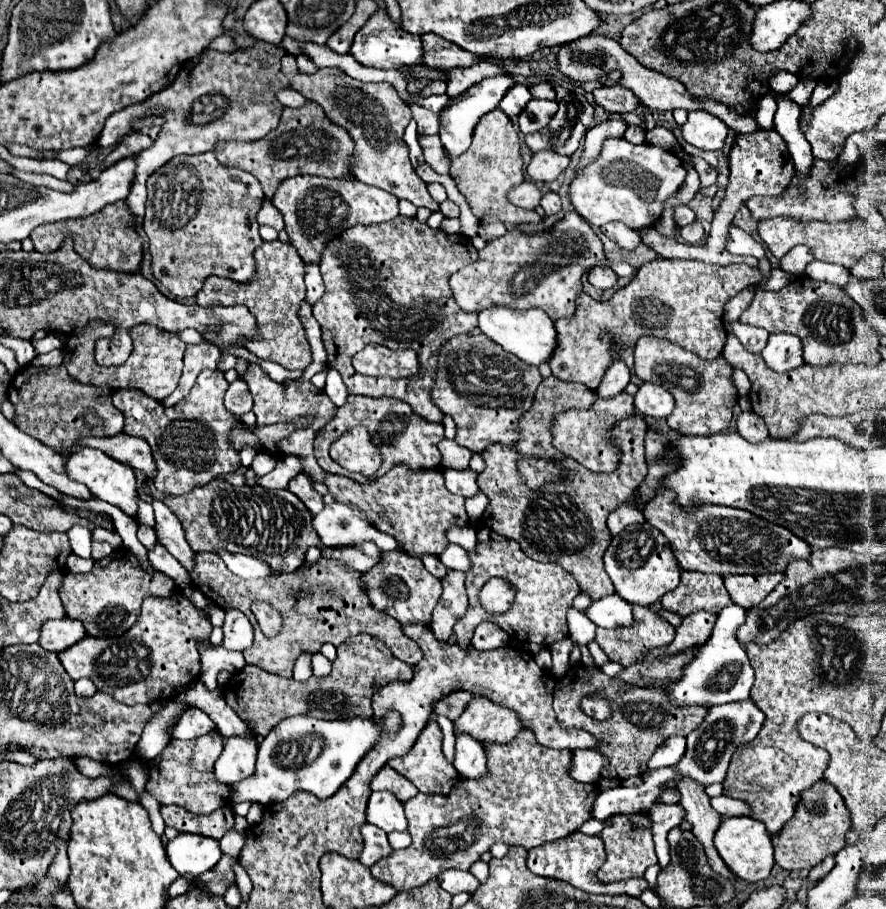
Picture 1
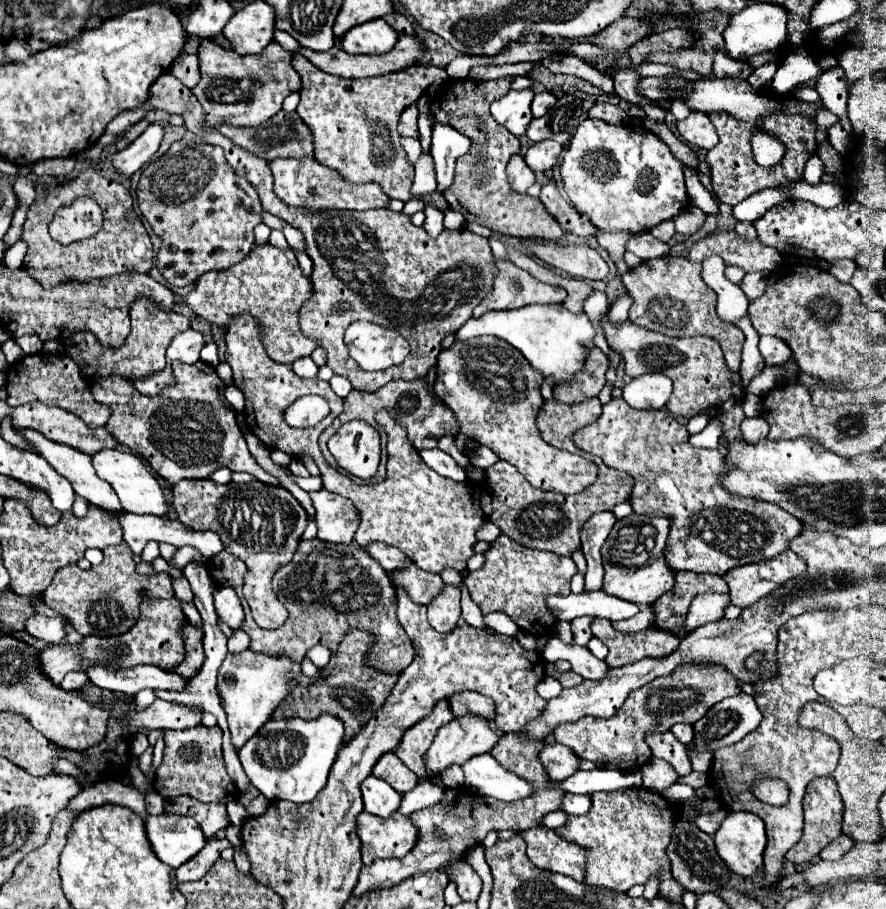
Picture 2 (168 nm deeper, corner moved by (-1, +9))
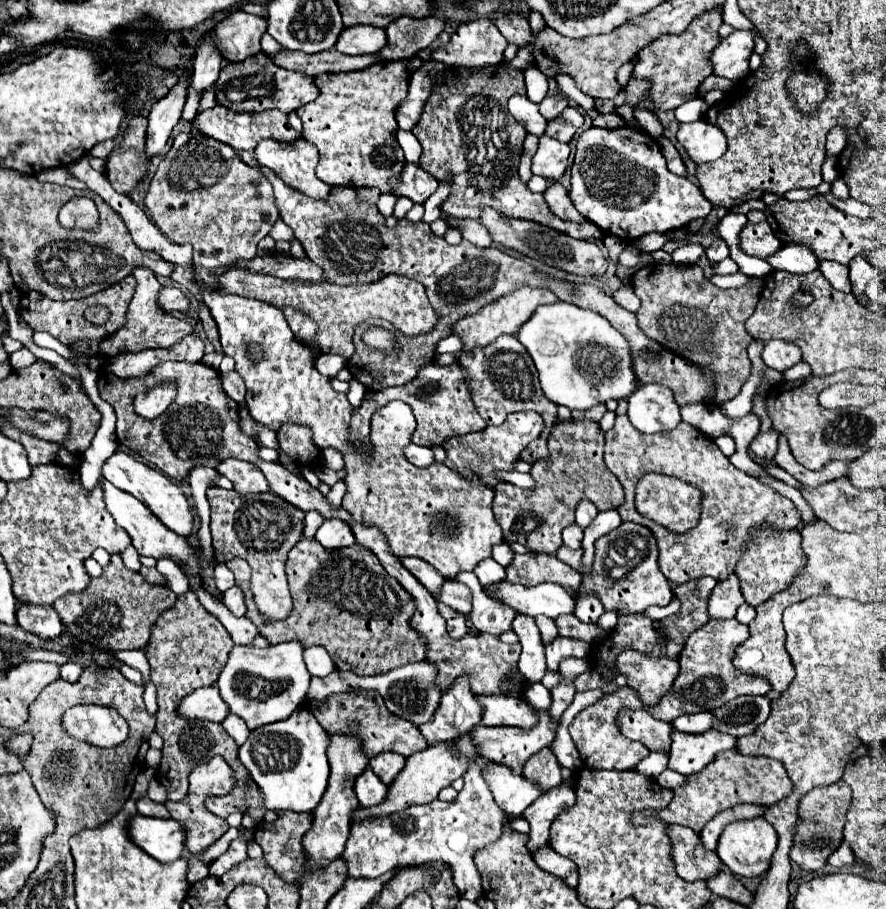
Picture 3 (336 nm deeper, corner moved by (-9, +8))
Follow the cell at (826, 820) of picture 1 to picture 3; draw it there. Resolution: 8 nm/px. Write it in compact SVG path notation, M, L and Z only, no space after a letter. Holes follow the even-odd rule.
M843 780L829 786L817 786L811 792L807 792L797 806L799 822L795 824L793 846L789 852L791 860L797 862L803 870L809 872L821 870L827 864L829 854L835 852L843 842L843 826L849 806L851 806L851 788Z

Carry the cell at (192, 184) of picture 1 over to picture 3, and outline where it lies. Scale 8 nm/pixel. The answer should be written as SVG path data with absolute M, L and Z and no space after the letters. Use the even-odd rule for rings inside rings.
M197 132L175 136L171 150L151 180L145 206L155 226L171 242L191 244L195 266L209 270L229 268L237 260L255 258L259 240L267 236L279 218L267 178L245 164L231 146Z

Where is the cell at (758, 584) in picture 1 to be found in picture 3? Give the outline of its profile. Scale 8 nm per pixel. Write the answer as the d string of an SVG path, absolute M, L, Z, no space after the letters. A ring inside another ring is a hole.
M755 528L755 534L751 534L753 540L747 544L745 552L741 554L735 572L741 578L741 592L747 604L751 606L759 606L763 604L767 598L771 598L771 594L785 590L789 586L789 582L793 582L795 574L803 568L805 558L801 552L801 532L795 530L783 530L783 532L775 532L775 530L763 530L763 528Z

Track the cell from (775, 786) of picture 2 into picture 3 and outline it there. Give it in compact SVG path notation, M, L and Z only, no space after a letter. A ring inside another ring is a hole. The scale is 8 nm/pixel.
M735 750L719 752L709 766L705 766L701 772L687 776L687 782L683 786L673 788L673 800L667 808L653 812L653 810L633 810L631 812L631 824L645 826L649 822L649 816L659 818L661 822L669 824L681 824L689 826L695 832L701 832L701 828L721 810L733 808L737 804L759 804L759 806L773 806L781 798L791 794L791 780L787 778L787 770L779 760L771 760L767 756L745 756Z

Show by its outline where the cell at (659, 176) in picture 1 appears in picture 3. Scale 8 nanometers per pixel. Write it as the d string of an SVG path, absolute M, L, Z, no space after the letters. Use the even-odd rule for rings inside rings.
M591 126L577 138L577 154L571 168L569 198L589 222L597 224L605 234L619 236L625 242L637 240L649 232L665 234L665 232L677 230L697 218L707 218L707 214L713 208L713 204L701 194L697 184L667 170L659 144L647 132L639 134L639 130L627 128L627 126L617 130Z

